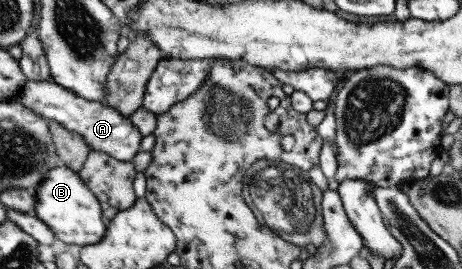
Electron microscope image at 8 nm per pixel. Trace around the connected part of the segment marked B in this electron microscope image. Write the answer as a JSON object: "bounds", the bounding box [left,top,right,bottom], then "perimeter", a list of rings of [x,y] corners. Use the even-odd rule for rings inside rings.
{"bounds":[32,164,106,247],"perimeter":[[[60,164],[52,170],[48,170],[44,180],[38,182],[38,186],[34,188],[32,197],[34,197],[33,216],[50,227],[54,238],[59,238],[67,245],[76,244],[82,247],[96,244],[104,236],[106,226],[102,220],[100,201],[82,183],[78,173],[68,167]]]}

